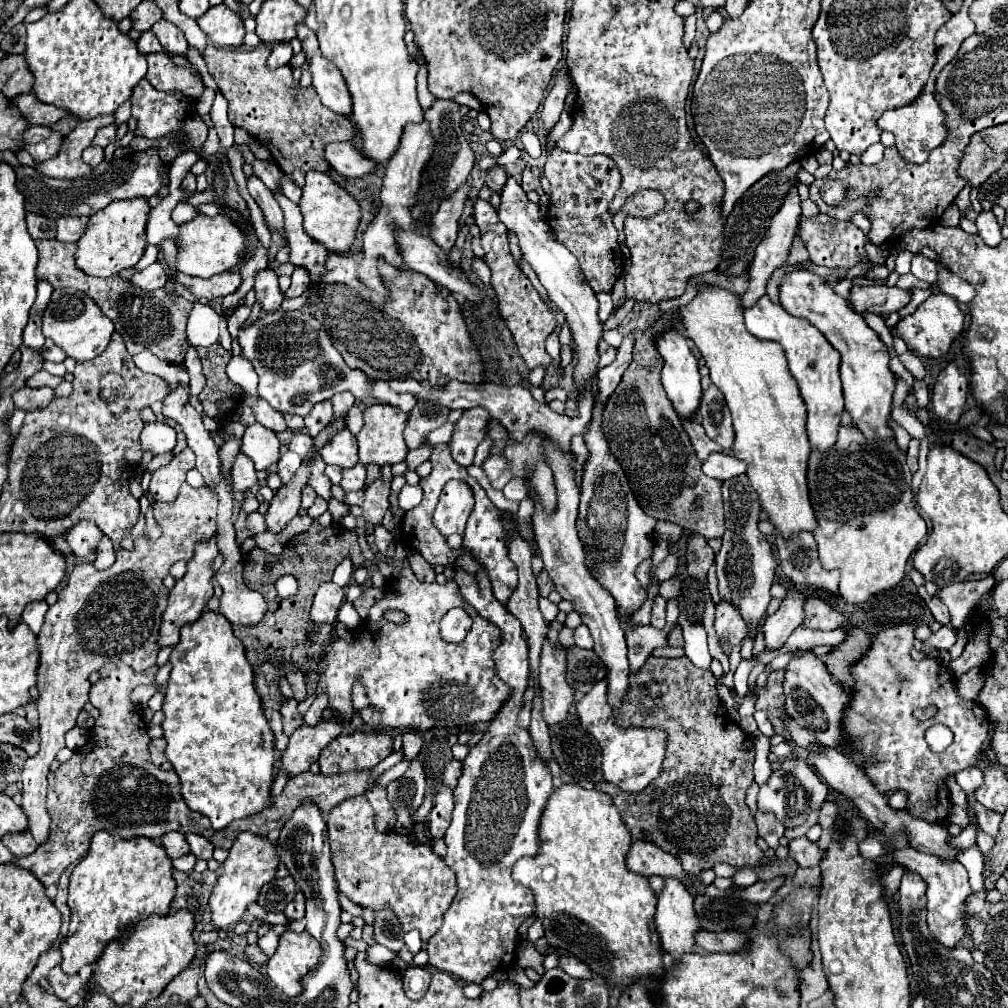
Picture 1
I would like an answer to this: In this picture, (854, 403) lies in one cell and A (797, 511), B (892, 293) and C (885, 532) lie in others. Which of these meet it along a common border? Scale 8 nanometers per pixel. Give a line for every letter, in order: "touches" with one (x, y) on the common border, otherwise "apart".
A: apart
B: touches (854, 309)
C: touches (866, 434)

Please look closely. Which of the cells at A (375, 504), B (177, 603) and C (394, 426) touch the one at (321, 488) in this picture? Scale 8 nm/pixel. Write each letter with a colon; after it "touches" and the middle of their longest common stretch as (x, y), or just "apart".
A: apart
B: apart
C: apart

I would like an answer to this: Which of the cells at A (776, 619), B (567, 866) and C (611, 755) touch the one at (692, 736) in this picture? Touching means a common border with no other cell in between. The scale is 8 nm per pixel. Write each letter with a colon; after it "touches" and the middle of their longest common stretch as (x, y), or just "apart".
A: apart
B: touches (613, 802)
C: touches (662, 761)

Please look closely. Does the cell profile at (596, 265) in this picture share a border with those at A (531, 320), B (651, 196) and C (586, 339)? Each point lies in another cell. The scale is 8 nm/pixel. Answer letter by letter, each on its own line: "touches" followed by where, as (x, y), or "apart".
A: apart
B: touches (615, 229)
C: touches (573, 255)

